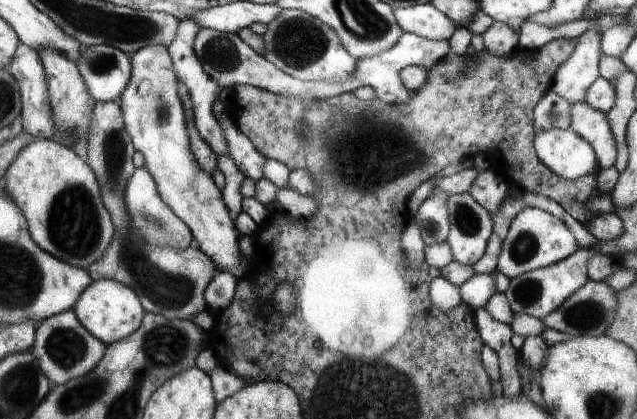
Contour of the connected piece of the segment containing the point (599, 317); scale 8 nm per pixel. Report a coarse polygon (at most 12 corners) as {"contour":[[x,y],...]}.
{"contour":[[589,280],[544,326],[575,336],[602,336],[618,296]]}

